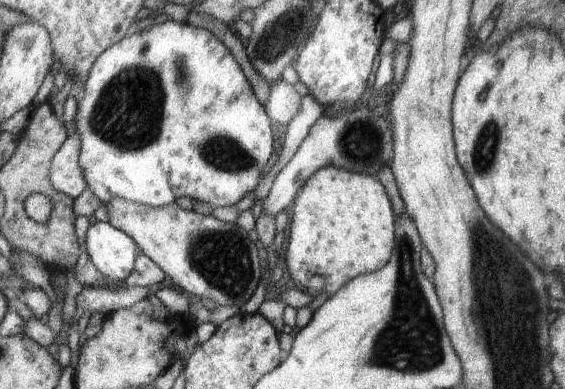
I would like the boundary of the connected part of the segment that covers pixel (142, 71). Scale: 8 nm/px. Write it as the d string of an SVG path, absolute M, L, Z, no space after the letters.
M163 18L153 24L149 29L131 30L121 41L108 47L97 58L89 70L88 78L76 93L79 96L78 108L75 116L77 133L81 136L79 163L82 167L88 187L97 199L105 205L112 197L122 197L139 205L161 207L177 201L179 198L188 197L193 201L210 203L211 207L236 205L247 193L253 191L258 185L261 172L271 153L273 153L273 131L271 130L270 117L263 104L257 100L251 84L245 78L243 69L233 58L233 54L221 40L206 28L198 28L188 22L177 22Z

